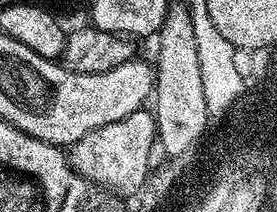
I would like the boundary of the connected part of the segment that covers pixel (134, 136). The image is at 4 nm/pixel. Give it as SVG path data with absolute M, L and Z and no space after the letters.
M141 109L122 117L122 121L110 121L82 137L70 148L72 168L93 188L105 187L108 191L117 191L128 195L143 188L150 170L147 167L147 153L157 140L156 121L153 112Z

